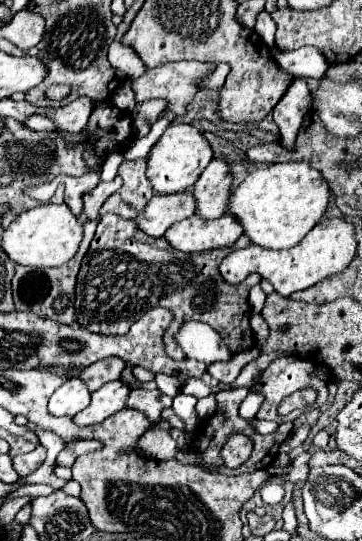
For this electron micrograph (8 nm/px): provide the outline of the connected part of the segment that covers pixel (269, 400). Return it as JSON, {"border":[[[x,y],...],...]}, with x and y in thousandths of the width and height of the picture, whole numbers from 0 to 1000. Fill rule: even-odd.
{"border":[[[779,658],[762,662],[718,695],[718,702],[702,710],[707,721],[729,732],[729,743],[718,758],[707,762],[707,776],[757,776],[779,780],[779,773],[762,765],[762,750],[779,736],[812,728],[834,717],[873,721],[873,739],[862,754],[878,754],[901,743],[906,721],[901,706],[873,695],[873,684],[862,669],[818,662],[818,658]]]}

